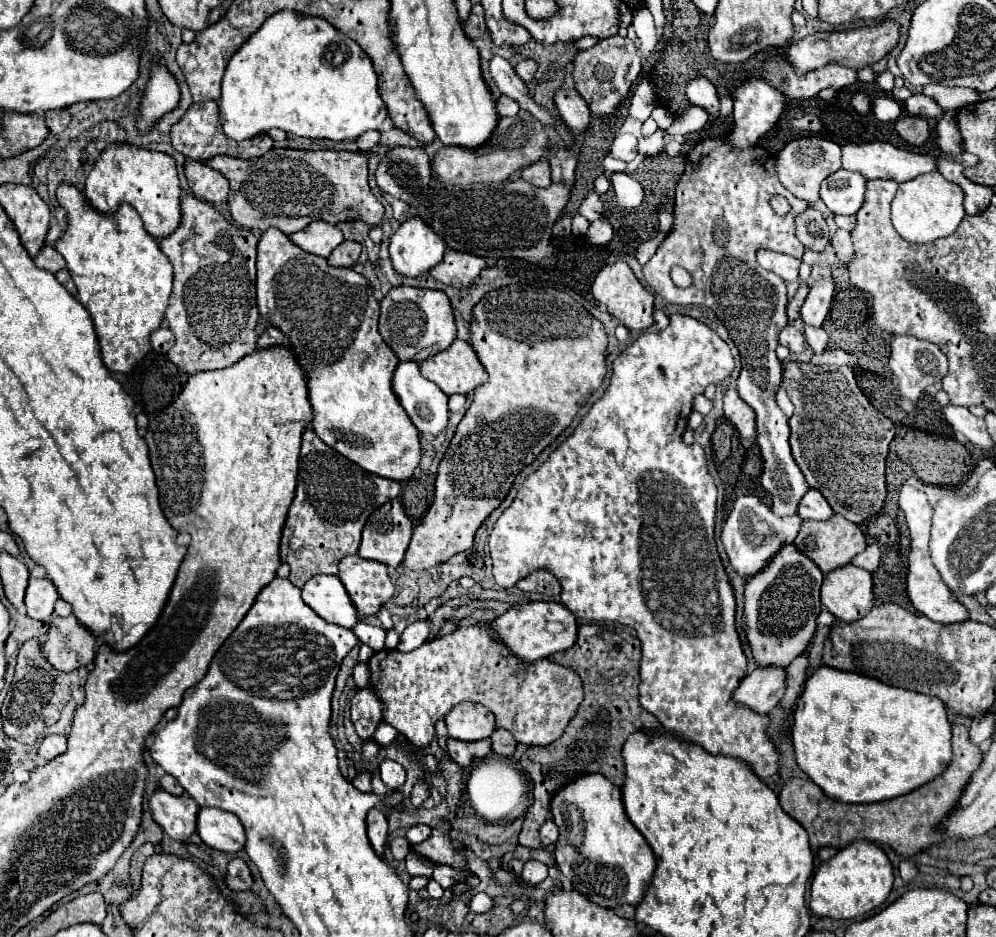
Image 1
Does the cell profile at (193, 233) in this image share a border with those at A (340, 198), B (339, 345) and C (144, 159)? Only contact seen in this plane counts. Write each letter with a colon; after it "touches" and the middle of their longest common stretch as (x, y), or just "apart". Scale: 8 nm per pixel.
A: touches (242, 227)
B: touches (258, 308)
C: touches (180, 219)

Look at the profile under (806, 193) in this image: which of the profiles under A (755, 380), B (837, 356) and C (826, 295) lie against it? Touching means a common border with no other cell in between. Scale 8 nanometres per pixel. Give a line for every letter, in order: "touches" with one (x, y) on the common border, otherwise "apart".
A: touches (784, 186)
B: apart
C: apart

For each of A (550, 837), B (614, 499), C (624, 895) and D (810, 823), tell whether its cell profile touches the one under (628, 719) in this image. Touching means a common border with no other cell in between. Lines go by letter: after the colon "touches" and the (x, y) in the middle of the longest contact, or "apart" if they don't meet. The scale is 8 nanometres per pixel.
A: touches (538, 833)
B: touches (638, 686)
C: touches (577, 777)
D: apart

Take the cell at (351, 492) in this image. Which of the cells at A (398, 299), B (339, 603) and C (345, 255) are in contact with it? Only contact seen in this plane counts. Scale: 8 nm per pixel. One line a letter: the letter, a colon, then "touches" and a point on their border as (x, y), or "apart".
A: apart
B: touches (315, 575)
C: apart

